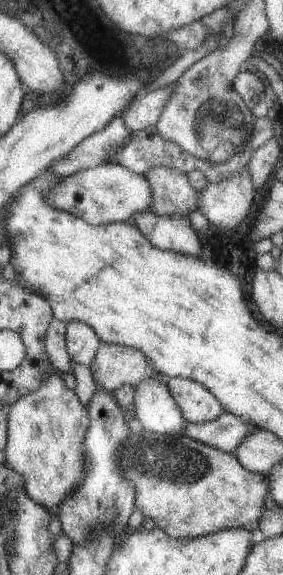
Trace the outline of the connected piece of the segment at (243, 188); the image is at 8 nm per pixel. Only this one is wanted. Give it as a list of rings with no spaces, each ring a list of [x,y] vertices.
[[[246,167],[222,181],[209,182],[197,192],[196,209],[202,212],[214,229],[226,232],[246,221],[255,194]]]

